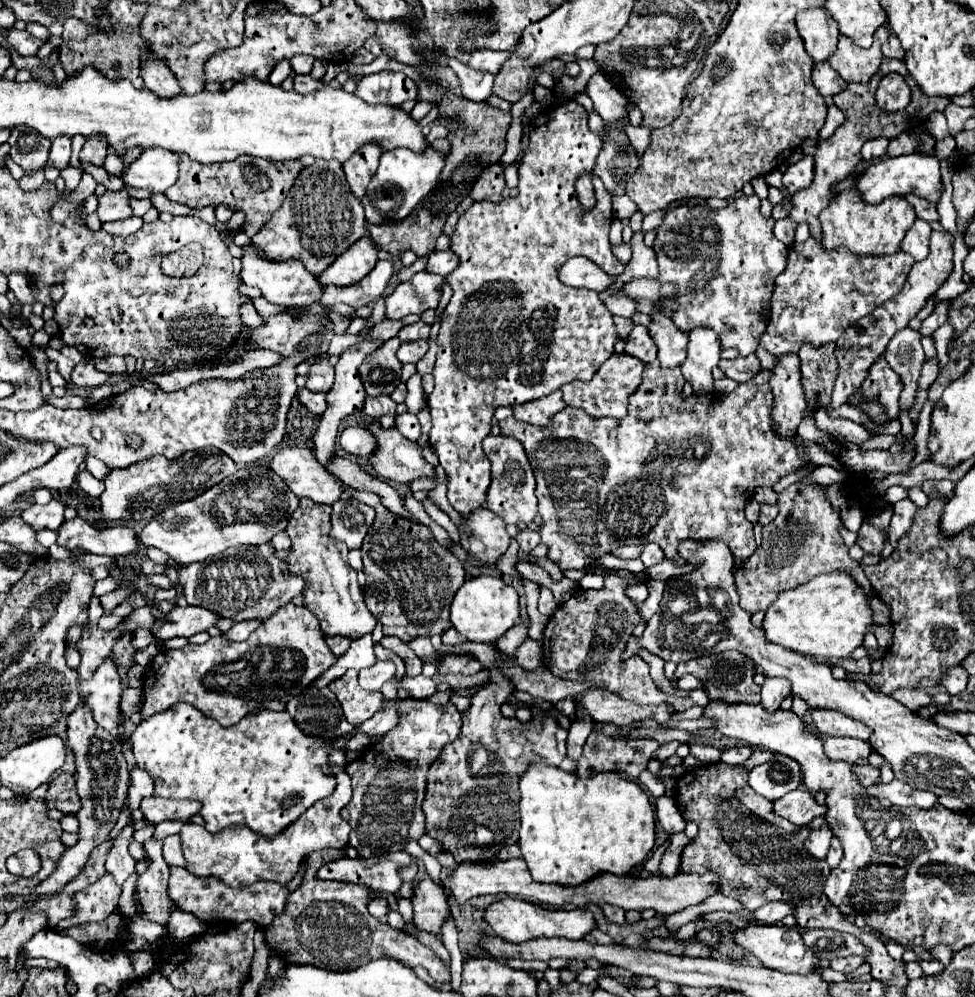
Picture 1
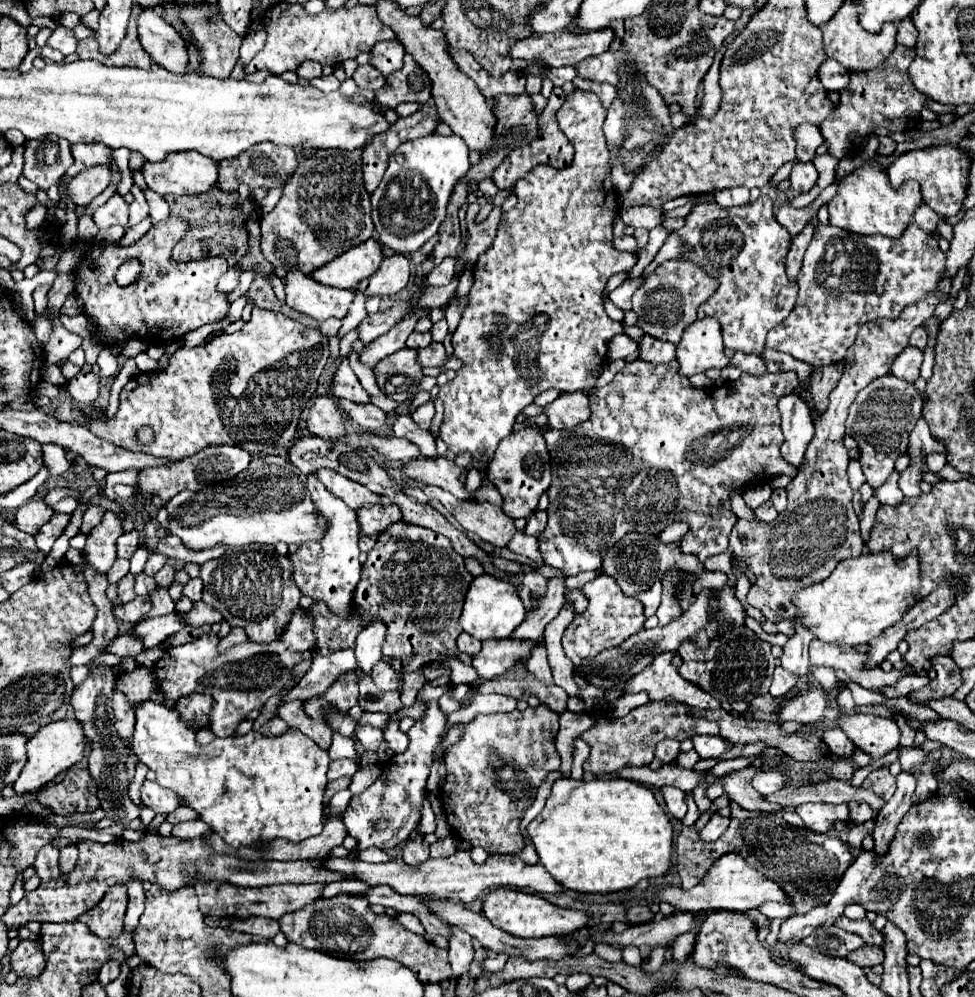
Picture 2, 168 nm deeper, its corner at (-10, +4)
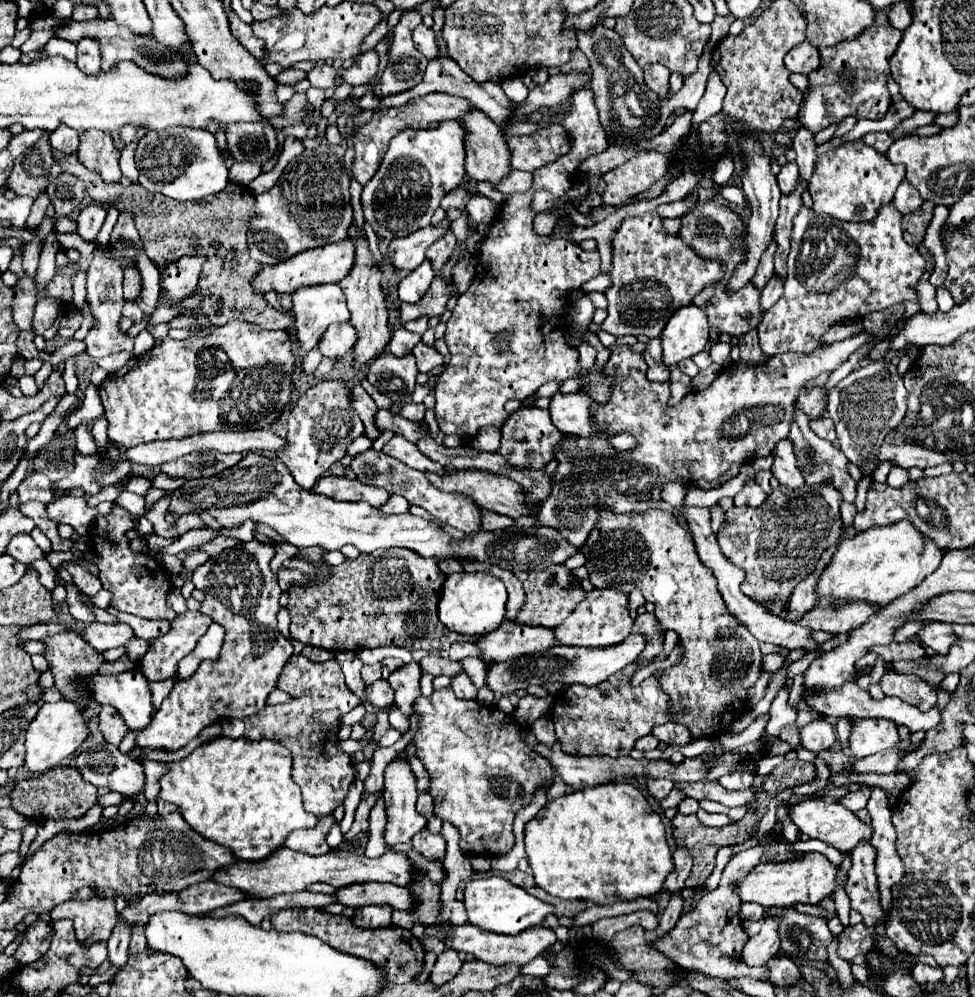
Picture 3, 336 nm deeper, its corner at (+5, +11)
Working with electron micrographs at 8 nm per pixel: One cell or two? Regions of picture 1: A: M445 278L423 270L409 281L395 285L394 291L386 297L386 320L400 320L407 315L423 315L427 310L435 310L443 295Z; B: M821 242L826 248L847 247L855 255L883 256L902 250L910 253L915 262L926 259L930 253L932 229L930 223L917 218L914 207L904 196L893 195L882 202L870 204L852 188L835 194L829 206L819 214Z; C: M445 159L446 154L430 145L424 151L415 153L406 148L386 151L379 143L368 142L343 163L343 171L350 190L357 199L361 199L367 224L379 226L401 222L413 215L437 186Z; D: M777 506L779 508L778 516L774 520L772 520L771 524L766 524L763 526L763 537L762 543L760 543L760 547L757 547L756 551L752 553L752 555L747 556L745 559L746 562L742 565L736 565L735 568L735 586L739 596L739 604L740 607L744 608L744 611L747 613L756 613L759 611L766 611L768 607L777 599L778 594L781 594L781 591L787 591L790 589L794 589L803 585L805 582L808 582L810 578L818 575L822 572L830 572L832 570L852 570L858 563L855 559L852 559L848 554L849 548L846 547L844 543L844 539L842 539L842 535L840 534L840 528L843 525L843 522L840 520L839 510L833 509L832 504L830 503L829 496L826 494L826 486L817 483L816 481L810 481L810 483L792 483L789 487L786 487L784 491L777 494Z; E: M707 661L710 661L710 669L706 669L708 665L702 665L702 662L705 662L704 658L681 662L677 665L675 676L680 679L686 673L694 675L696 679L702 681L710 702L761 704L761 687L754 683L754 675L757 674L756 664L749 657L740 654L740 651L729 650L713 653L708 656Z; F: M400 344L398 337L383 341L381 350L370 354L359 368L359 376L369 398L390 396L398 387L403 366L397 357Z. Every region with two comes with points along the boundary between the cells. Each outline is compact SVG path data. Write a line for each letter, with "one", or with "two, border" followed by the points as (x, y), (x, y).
A: one
B: two, border (916, 217), (901, 239), (901, 249)
C: two, border (383, 150), (379, 156), (377, 168), (373, 172), (361, 198)
D: one
E: one
F: one

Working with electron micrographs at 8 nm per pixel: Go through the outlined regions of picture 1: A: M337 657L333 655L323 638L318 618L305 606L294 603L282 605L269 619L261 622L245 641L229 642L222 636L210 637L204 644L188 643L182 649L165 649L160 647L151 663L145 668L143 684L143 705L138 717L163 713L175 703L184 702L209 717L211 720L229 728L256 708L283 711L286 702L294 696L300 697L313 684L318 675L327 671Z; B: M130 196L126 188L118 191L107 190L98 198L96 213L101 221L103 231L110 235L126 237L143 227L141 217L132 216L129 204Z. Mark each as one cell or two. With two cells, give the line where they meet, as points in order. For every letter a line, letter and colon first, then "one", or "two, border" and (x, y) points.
A: one
B: two, border (131, 216), (106, 221), (103, 224)

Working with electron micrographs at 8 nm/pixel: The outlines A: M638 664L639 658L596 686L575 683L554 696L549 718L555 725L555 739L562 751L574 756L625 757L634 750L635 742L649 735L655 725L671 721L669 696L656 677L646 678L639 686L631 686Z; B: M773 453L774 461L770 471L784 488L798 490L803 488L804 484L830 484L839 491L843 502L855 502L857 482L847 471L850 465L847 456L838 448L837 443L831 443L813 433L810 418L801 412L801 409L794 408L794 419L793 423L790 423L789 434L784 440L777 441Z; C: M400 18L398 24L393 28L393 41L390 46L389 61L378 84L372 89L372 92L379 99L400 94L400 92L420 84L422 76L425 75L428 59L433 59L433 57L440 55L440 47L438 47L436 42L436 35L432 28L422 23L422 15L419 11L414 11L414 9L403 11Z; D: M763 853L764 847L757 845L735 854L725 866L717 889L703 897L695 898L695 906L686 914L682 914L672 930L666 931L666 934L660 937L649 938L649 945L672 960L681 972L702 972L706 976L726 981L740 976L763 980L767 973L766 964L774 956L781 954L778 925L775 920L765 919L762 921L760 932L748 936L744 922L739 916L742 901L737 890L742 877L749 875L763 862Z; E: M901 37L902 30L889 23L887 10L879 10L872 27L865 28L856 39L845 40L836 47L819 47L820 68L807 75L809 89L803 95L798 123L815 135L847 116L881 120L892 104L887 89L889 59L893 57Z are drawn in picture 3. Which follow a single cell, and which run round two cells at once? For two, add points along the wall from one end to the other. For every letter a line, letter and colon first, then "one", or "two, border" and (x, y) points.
A: one
B: two, border (787, 437), (792, 444), (796, 465), (806, 483)
C: two, border (422, 23), (419, 23), (412, 30), (411, 39), (414, 46), (427, 59)
D: two, border (749, 936), (740, 950), (739, 956), (748, 965), (765, 966)
E: one

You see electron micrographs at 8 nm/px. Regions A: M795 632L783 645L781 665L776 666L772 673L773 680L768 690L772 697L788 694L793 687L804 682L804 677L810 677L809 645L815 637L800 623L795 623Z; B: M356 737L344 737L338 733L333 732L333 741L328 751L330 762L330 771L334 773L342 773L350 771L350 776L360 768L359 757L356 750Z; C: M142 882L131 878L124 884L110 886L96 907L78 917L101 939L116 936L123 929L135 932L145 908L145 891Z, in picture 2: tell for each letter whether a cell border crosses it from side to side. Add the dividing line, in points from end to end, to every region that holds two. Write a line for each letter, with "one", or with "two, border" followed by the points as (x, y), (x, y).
A: two, border (781, 665), (791, 672), (801, 681)
B: two, border (331, 760), (346, 757), (358, 762)
C: two, border (123, 884), (127, 895), (126, 910), (122, 923), (124, 926)

